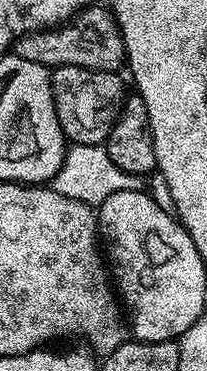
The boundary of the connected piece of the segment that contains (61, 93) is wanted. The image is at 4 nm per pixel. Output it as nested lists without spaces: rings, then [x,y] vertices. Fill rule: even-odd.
[[[57,66],[51,70],[53,104],[68,143],[98,147],[106,143],[125,101],[125,89],[119,76],[114,70],[94,70],[80,66]]]

